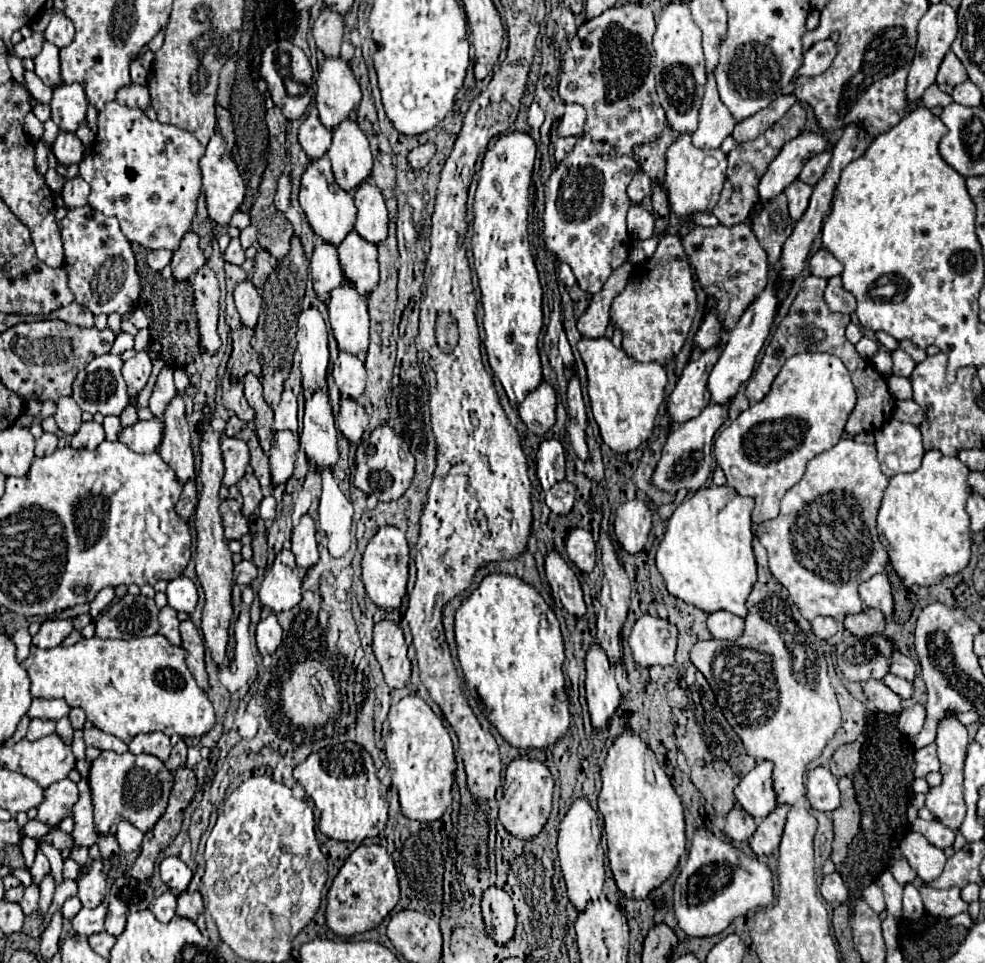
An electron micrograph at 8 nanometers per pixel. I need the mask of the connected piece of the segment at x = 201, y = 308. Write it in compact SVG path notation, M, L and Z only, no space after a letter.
M203 266L193 278L191 278L193 290L195 290L195 310L199 318L199 330L201 330L201 346L207 352L217 352L219 348L219 336L217 336L217 316L219 316L219 284L207 266Z

